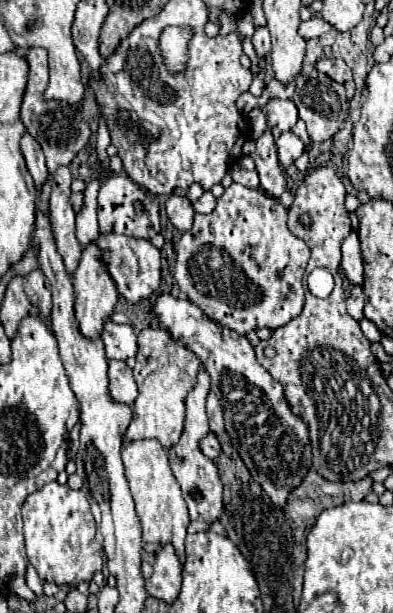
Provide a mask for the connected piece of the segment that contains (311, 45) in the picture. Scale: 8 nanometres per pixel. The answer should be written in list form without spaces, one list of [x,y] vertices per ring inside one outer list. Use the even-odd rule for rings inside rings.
[[[309,39],[307,41],[307,57],[305,57],[305,69],[313,67],[317,59],[323,57],[323,47],[321,47],[321,41],[319,39]]]

